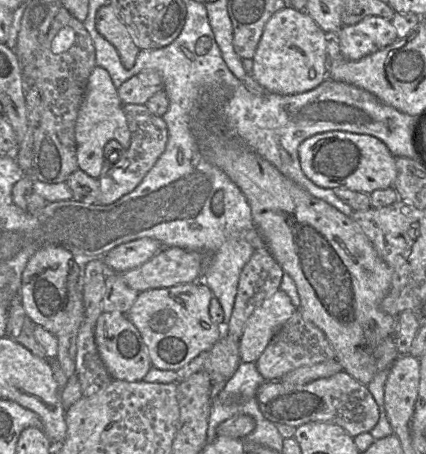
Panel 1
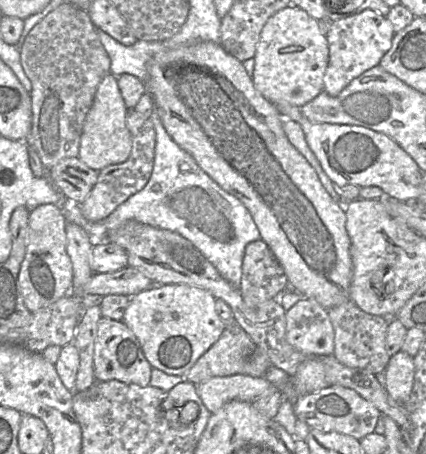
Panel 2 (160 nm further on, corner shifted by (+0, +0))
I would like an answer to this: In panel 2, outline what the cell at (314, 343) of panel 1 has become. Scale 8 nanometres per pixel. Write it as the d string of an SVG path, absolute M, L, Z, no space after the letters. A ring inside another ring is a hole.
M309 298L300 300L285 313L286 341L308 356L333 355L334 330L327 309Z

